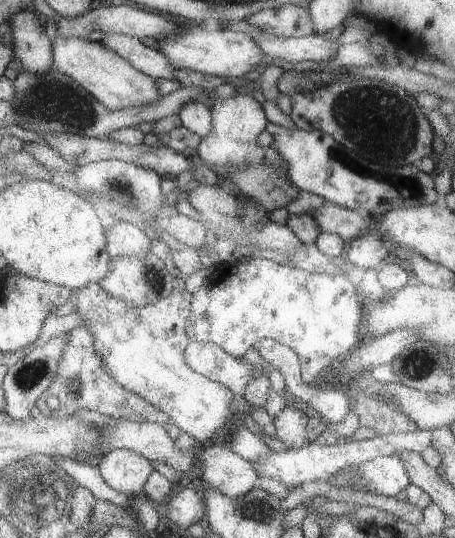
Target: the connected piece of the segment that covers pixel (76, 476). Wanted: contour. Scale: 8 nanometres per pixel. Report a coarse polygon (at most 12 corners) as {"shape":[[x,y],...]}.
{"shape":[[52,458],[71,478],[72,484],[91,490],[95,499],[113,504],[134,496],[117,496],[109,490],[97,466],[77,463],[70,458]]}

